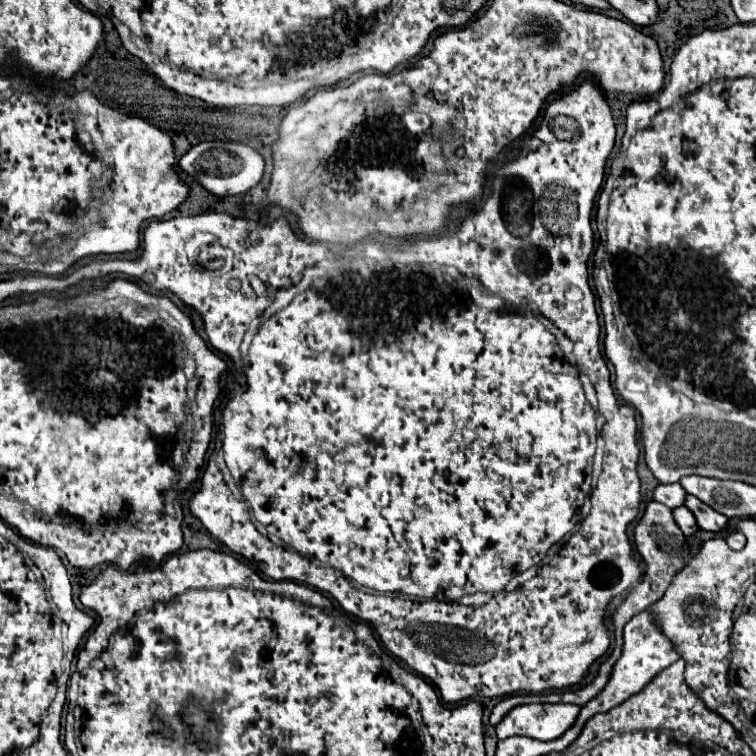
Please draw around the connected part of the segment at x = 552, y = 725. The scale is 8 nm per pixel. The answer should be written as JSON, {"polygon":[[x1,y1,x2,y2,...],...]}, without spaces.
{"polygon":[[526,704,516,706,496,726,500,740,510,736,528,736,536,740,560,738,578,718,580,706,572,704]]}

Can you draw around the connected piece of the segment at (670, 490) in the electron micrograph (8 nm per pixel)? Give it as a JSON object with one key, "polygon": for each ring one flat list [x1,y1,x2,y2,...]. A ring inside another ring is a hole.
{"polygon":[[660,484,654,490,654,500,666,504,668,508,680,508,686,502,686,490,680,484]]}

